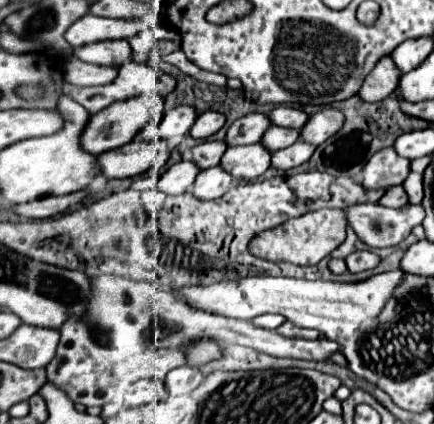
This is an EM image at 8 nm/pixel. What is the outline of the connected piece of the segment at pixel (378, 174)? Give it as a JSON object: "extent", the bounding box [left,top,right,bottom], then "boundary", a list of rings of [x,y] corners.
{"extent":[361,148,409,188],"boundary":[[[383,148],[363,168],[361,186],[363,188],[391,188],[401,184],[409,174],[409,160],[395,154],[393,148]]]}

